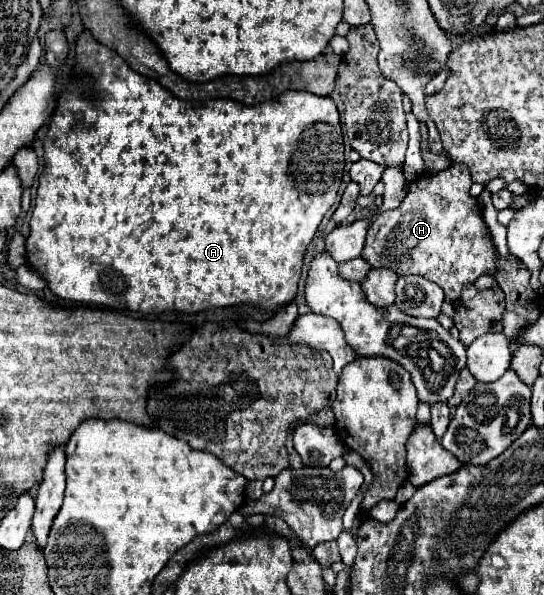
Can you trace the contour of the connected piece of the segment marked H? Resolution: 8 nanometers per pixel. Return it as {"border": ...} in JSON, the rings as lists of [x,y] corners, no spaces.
{"border":[[[454,163],[440,173],[422,173],[408,185],[400,207],[384,211],[368,229],[362,257],[372,267],[388,267],[398,275],[422,275],[444,289],[446,301],[456,301],[462,289],[482,275],[496,275],[496,249],[482,217],[482,207],[470,195],[470,169]]]}

